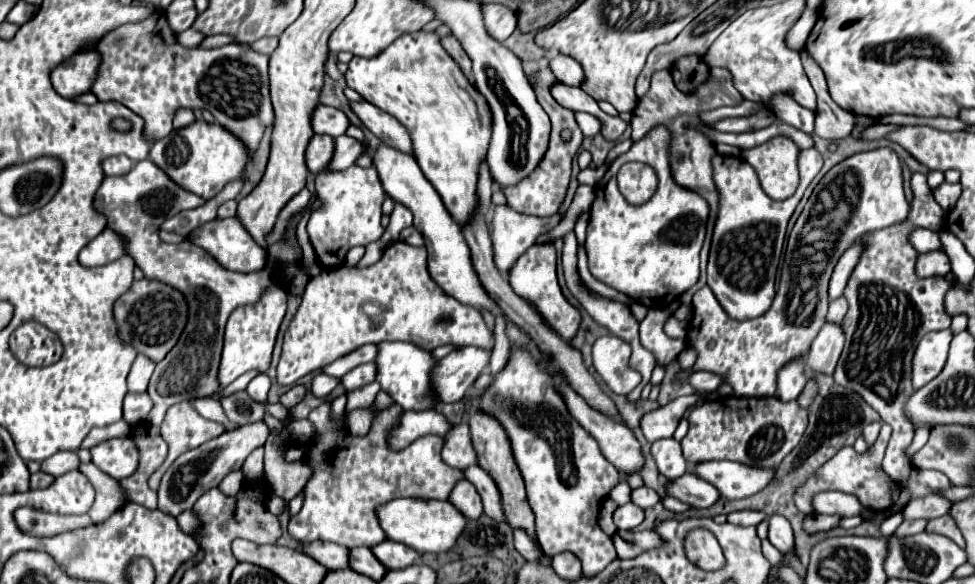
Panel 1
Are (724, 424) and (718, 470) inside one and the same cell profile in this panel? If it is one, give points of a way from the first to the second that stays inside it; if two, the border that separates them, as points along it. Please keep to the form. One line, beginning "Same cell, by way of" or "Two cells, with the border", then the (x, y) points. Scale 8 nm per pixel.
Two cells, with the border (690, 467), (692, 467), (693, 464), (705, 463), (708, 461), (728, 460), (743, 463), (748, 467), (777, 468)

